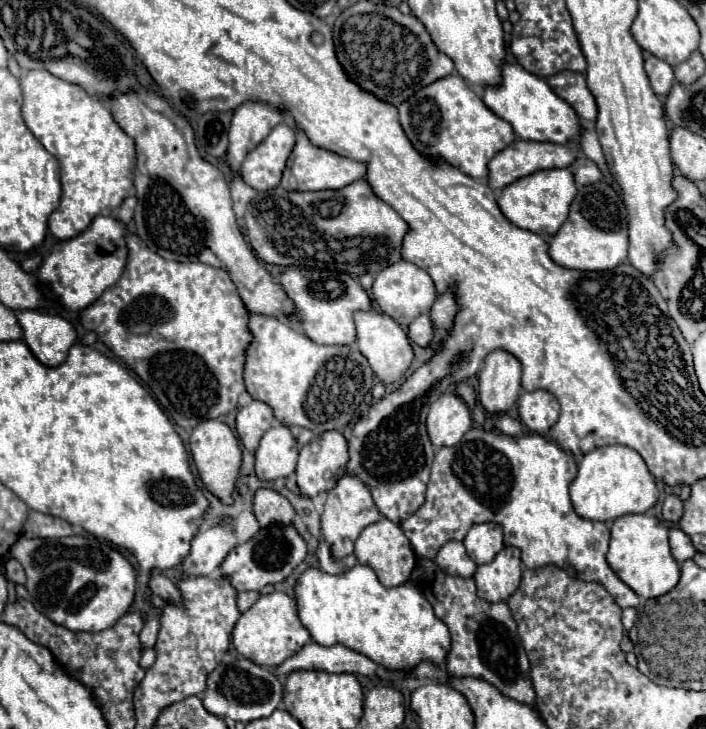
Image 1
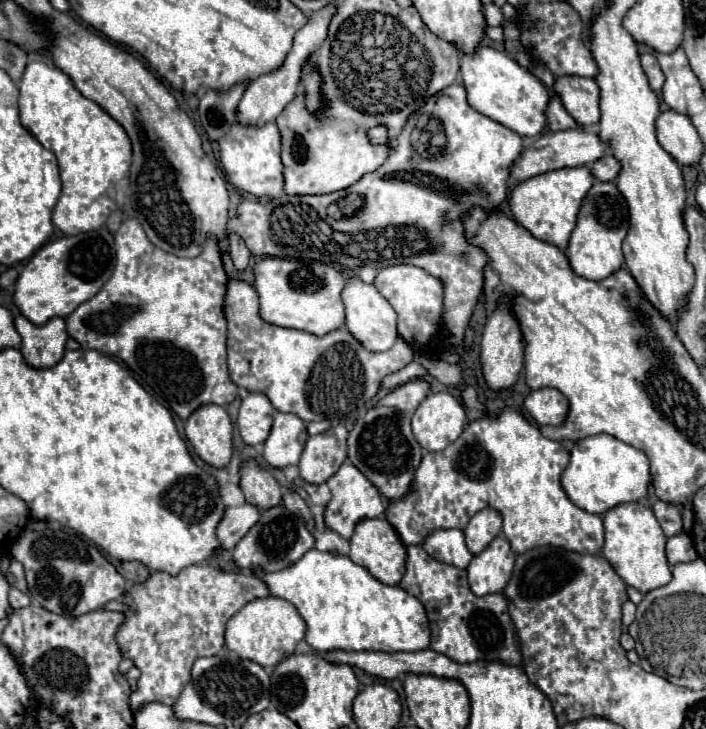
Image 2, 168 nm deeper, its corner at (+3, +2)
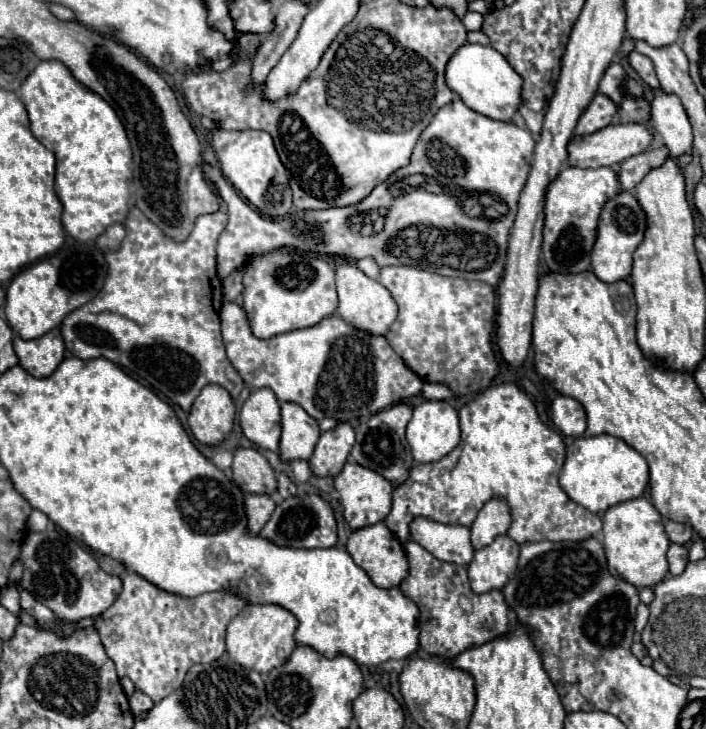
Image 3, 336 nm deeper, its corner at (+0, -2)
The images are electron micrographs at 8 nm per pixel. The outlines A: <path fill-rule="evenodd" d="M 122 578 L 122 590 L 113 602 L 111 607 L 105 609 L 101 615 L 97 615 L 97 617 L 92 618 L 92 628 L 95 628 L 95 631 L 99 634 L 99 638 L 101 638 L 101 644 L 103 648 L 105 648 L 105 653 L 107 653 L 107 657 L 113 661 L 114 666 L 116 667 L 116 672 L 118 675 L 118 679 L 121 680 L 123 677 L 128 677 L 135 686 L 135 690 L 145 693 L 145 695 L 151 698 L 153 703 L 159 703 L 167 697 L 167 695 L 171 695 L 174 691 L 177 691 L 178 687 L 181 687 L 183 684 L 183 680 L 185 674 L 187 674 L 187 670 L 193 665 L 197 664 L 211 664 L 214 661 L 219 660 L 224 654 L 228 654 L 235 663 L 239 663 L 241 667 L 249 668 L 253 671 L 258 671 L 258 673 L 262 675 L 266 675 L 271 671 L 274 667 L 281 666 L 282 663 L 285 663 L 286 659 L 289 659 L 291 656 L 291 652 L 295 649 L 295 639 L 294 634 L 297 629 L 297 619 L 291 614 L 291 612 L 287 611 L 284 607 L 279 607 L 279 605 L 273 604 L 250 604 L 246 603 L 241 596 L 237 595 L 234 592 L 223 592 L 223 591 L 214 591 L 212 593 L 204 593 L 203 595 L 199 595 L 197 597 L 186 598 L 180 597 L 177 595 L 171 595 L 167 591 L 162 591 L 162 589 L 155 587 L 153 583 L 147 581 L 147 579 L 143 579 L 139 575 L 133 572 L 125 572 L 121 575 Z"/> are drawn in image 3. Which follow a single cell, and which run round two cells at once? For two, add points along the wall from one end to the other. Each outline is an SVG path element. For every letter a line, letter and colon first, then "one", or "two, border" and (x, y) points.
A: two, border (246, 603), (226, 625), (226, 653)

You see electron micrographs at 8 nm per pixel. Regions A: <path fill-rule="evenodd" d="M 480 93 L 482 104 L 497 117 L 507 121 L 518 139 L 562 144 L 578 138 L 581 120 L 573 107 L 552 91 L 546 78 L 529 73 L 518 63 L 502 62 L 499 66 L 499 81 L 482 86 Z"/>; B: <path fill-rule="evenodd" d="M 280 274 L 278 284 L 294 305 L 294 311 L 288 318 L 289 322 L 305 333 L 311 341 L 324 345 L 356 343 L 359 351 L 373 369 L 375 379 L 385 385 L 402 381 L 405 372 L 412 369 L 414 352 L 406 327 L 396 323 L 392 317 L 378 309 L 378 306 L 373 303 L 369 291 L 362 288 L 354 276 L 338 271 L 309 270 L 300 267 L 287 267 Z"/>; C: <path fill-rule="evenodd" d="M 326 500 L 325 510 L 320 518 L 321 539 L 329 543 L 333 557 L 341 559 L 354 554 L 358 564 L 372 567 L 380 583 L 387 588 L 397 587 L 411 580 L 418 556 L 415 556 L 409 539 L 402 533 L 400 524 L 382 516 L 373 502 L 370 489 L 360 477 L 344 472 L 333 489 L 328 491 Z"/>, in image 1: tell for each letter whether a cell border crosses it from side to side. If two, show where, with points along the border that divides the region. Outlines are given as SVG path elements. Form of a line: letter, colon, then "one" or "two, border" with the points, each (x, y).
A: one
B: two, border (374, 304), (368, 309), (358, 309), (352, 315), (356, 332), (355, 342)
C: two, border (382, 518), (371, 522), (358, 535), (353, 545), (354, 553)

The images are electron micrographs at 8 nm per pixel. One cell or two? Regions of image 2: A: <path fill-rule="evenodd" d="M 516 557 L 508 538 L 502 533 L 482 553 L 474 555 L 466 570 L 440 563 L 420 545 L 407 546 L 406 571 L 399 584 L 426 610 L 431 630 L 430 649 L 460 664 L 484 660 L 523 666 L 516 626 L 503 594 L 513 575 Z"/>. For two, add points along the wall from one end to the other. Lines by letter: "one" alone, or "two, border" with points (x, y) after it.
A: two, border (465, 570), (468, 586), (477, 595), (493, 592), (502, 593)

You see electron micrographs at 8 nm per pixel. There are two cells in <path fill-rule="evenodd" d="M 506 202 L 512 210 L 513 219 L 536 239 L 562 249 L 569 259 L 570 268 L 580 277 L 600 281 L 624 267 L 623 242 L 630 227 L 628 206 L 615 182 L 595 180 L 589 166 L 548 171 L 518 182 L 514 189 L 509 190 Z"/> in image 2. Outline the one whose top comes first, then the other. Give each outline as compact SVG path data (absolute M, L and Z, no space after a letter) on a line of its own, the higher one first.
M589 166L557 169L518 182L514 189L509 190L506 202L512 210L513 219L519 225L530 231L536 239L564 251L576 226L584 196L594 183L595 177L592 176Z
M595 180L582 201L578 212L576 226L570 234L568 246L564 250L569 259L570 268L574 273L600 281L614 271L623 268L625 258L623 255L623 242L630 227L630 214L624 196L615 182L602 182Z

